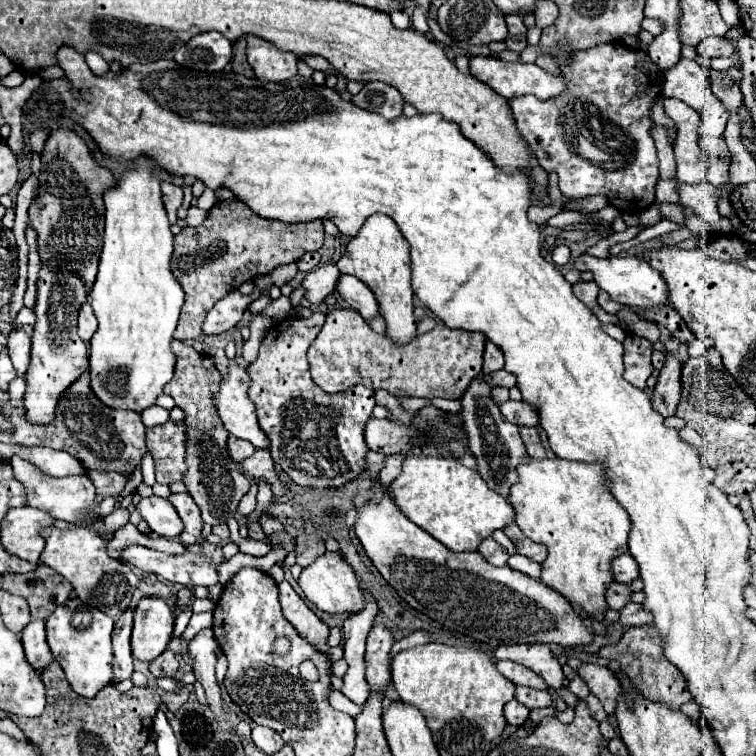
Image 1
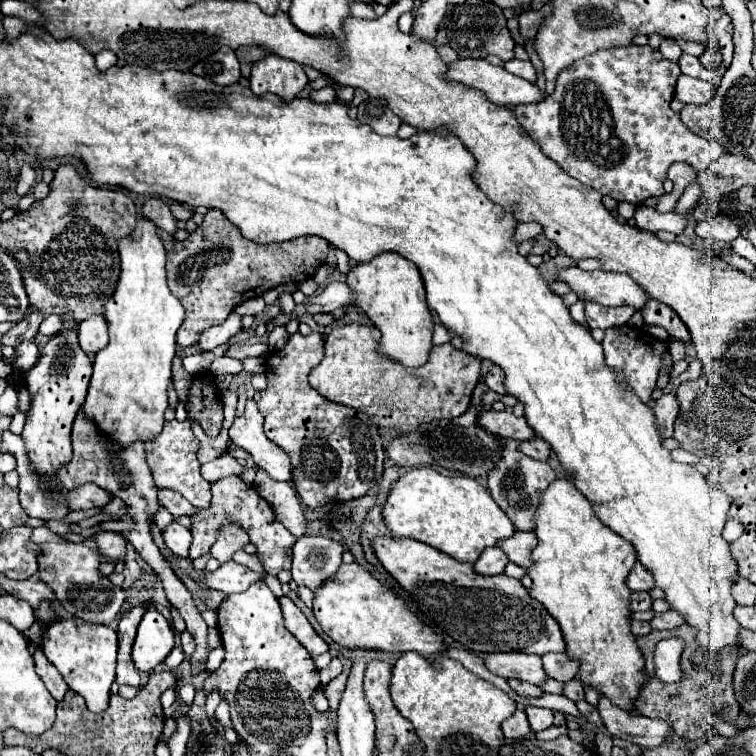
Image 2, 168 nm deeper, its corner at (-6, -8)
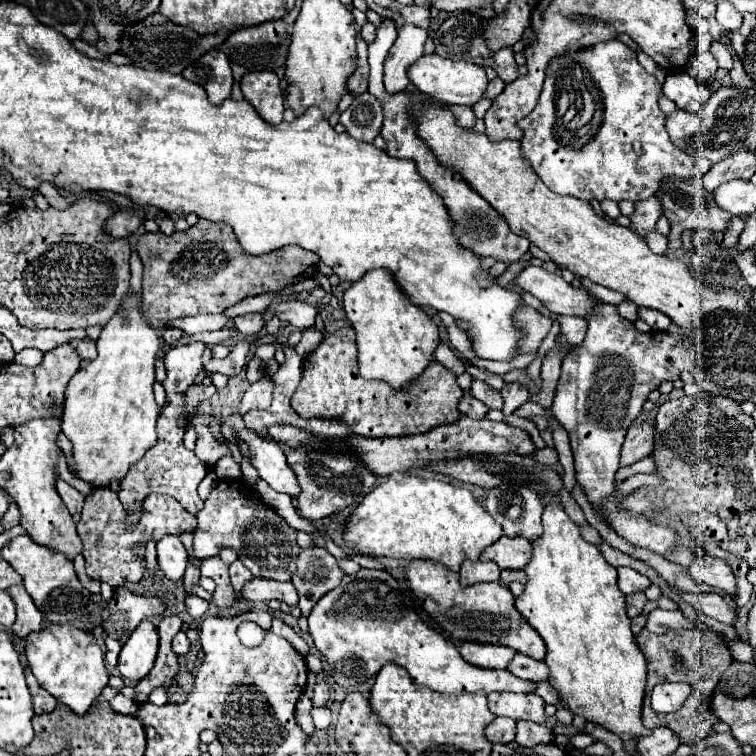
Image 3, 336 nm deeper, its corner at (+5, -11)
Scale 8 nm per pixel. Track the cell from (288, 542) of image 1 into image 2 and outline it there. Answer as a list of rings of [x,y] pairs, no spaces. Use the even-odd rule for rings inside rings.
[[[239,476],[223,478],[223,480],[215,482],[211,486],[211,490],[214,490],[215,494],[213,494],[209,508],[199,510],[195,516],[191,516],[195,522],[195,528],[193,528],[193,542],[191,542],[189,558],[195,560],[199,556],[205,556],[217,540],[217,532],[227,524],[237,524],[249,534],[251,544],[255,544],[257,556],[267,574],[275,576],[281,570],[289,570],[291,568],[291,548],[297,538],[291,536],[291,532],[287,532],[287,528],[275,518],[273,508],[259,496],[259,492],[255,492],[253,486],[247,486]]]

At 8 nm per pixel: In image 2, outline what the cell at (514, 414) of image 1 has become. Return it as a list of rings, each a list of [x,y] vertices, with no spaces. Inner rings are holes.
[[[503,410],[503,412],[483,412],[477,418],[477,424],[487,430],[493,436],[503,436],[503,438],[513,438],[513,440],[529,440],[535,438],[533,428],[527,424],[525,418],[517,418],[511,410]]]

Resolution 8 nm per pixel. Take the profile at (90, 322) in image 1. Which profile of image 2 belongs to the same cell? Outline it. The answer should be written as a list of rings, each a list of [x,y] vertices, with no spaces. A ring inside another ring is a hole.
[[[91,316],[89,320],[81,322],[77,328],[77,336],[79,336],[79,346],[85,352],[97,354],[101,348],[107,346],[109,336],[107,336],[107,324],[103,316]]]

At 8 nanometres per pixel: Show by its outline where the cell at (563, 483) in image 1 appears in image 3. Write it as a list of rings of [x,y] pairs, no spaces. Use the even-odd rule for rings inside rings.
[[[548,503],[542,515],[544,533],[532,543],[532,557],[522,569],[526,573],[524,591],[516,597],[516,609],[528,619],[528,623],[540,633],[546,643],[546,663],[550,667],[550,683],[564,695],[564,707],[576,715],[584,715],[586,721],[598,723],[614,735],[624,739],[624,747],[632,747],[636,753],[636,739],[648,735],[650,729],[642,725],[642,697],[646,687],[646,659],[636,647],[630,631],[630,619],[626,617],[626,599],[618,589],[618,573],[612,567],[598,545],[588,543],[580,535],[580,527],[566,515],[560,503]]]

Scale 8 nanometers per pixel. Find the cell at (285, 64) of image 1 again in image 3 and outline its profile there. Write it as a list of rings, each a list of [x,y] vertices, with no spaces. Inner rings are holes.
[[[252,71],[242,77],[240,89],[244,99],[254,105],[258,115],[268,123],[280,123],[284,113],[284,93],[274,71]]]

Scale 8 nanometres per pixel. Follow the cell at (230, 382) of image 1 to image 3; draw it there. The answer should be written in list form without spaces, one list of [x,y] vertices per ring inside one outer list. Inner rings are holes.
[[[248,427],[238,429],[236,435],[248,445],[252,467],[258,471],[260,479],[264,479],[274,491],[288,493],[290,497],[296,497],[300,493],[296,475],[288,467],[284,453],[276,443],[266,443],[264,439],[260,439],[260,435],[256,435],[256,431]]]

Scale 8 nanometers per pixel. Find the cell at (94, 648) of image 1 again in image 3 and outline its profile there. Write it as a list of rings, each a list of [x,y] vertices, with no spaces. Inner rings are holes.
[[[46,625],[26,637],[26,659],[42,687],[60,703],[68,705],[76,715],[84,715],[102,689],[108,685],[108,671],[96,637],[76,625]]]

